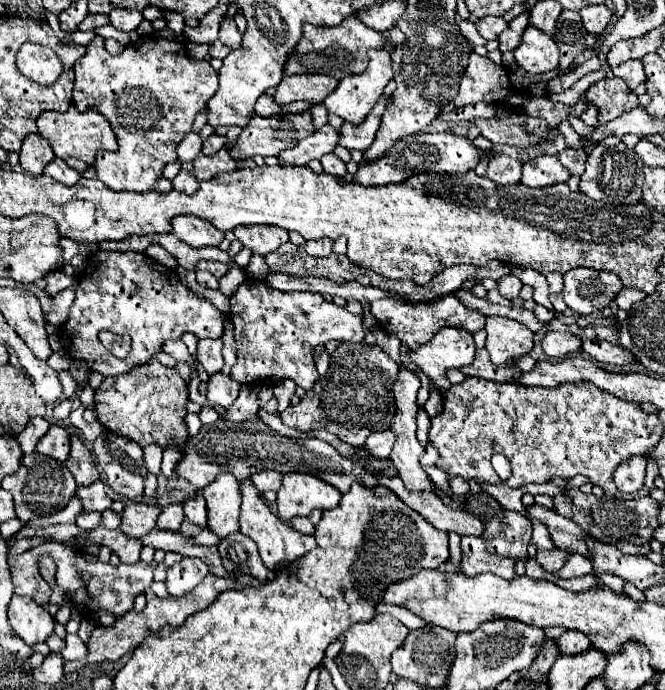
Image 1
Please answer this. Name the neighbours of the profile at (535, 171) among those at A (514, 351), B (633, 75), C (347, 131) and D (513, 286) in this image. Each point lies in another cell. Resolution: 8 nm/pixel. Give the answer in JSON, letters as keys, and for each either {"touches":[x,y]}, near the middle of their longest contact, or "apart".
{"A":"apart","B":"apart","C":"apart","D":"apart"}

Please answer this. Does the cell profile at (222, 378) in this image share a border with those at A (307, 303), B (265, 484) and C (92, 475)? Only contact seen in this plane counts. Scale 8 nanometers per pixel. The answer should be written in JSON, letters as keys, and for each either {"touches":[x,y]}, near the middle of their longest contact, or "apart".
{"A":{"touches":[233,378]},"B":"apart","C":"apart"}

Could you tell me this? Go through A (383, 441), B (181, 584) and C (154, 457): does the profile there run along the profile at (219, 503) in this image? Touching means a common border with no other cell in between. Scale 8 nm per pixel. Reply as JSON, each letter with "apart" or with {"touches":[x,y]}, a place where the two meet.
{"A":"apart","B":"apart","C":"apart"}

